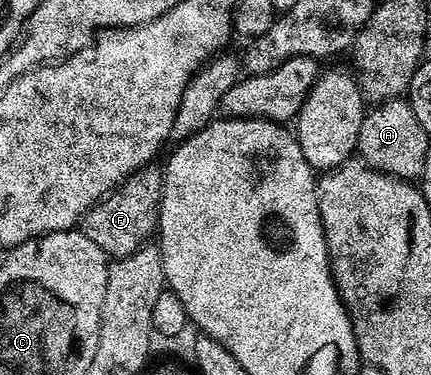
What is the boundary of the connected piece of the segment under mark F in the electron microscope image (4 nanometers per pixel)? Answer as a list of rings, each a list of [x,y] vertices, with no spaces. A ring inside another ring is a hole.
[[[149,165],[135,171],[119,187],[109,191],[94,204],[82,220],[82,230],[94,245],[98,245],[113,260],[126,257],[145,246],[157,234],[160,221],[160,202],[164,188],[164,173],[159,166]]]

